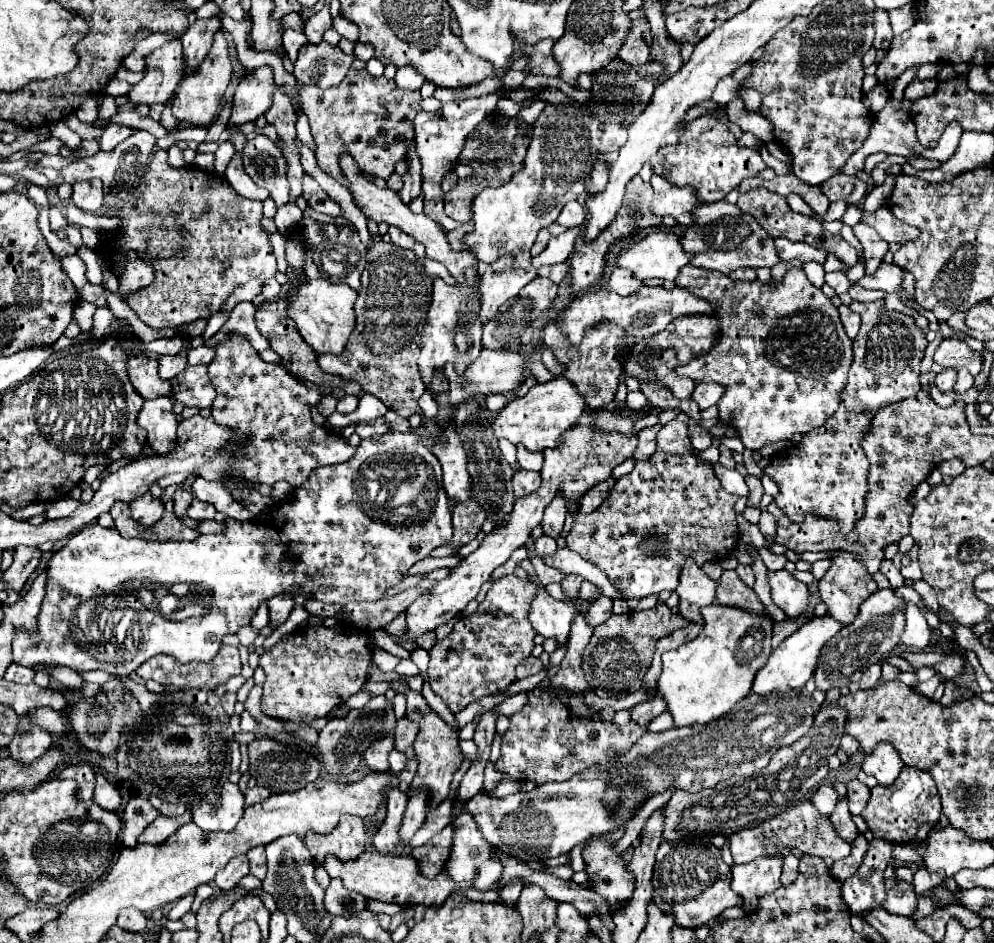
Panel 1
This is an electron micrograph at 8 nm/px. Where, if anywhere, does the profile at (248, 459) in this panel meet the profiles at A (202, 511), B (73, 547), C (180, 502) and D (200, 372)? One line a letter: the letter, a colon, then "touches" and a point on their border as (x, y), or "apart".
A: apart
B: touches (325, 465)
C: apart
D: touches (213, 386)

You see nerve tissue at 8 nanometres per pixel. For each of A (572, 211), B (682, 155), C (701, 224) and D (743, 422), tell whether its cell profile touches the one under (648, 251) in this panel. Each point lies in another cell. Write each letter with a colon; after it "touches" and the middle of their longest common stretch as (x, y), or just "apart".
A: apart
B: apart
C: touches (684, 249)
D: touches (680, 269)

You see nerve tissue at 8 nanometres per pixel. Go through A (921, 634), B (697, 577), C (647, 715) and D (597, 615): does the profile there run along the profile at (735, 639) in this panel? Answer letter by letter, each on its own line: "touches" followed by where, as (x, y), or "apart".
A: apart
B: touches (703, 608)
C: touches (664, 701)
D: apart

